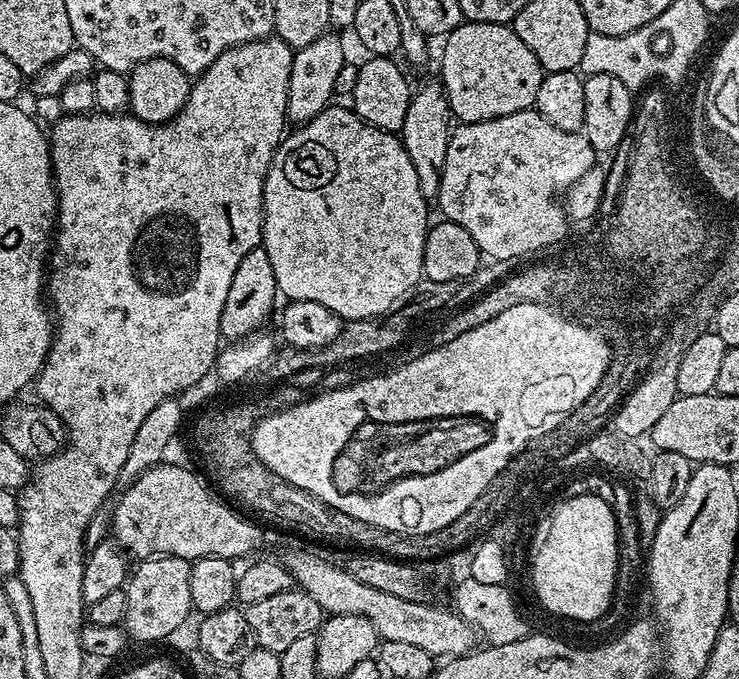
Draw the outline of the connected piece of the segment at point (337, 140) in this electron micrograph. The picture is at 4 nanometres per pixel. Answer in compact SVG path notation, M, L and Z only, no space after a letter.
M329 106L310 118L310 122L293 127L281 139L276 153L268 167L264 179L264 230L262 247L270 258L270 266L274 269L274 282L277 293L285 301L301 300L302 302L318 302L326 306L326 310L334 310L341 321L374 318L391 312L397 302L403 301L415 289L422 279L424 267L422 254L424 243L428 237L430 219L428 220L429 201L424 199L422 190L418 190L418 174L414 174L414 166L410 162L410 154L406 154L404 142L395 132L384 132L381 128L370 126L351 107L336 108Z

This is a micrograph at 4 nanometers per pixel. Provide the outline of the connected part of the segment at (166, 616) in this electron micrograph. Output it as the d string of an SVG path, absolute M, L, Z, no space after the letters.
M150 556L131 569L126 581L126 614L123 627L136 640L164 640L184 624L188 612L193 611L190 598L190 570L192 564L177 556Z

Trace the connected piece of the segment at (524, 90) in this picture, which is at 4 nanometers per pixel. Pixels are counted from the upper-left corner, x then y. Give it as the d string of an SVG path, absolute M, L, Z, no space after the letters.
M461 22L443 37L442 44L444 53L440 56L438 79L448 96L449 113L455 119L457 116L460 124L502 118L535 105L538 86L542 86L546 73L534 50L518 38L511 26Z

